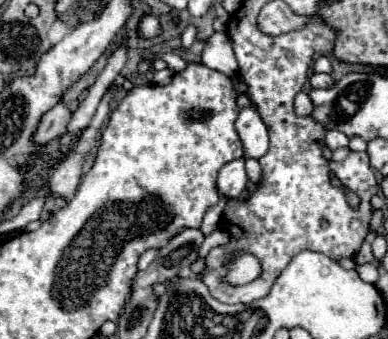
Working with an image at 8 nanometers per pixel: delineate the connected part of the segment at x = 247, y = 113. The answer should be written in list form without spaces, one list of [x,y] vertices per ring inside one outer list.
[[[253,106],[243,108],[239,112],[239,118],[235,122],[235,128],[239,132],[239,138],[243,142],[243,150],[245,150],[245,158],[263,158],[263,154],[267,154],[269,150],[269,136],[267,136],[267,128],[261,122],[257,110]]]

